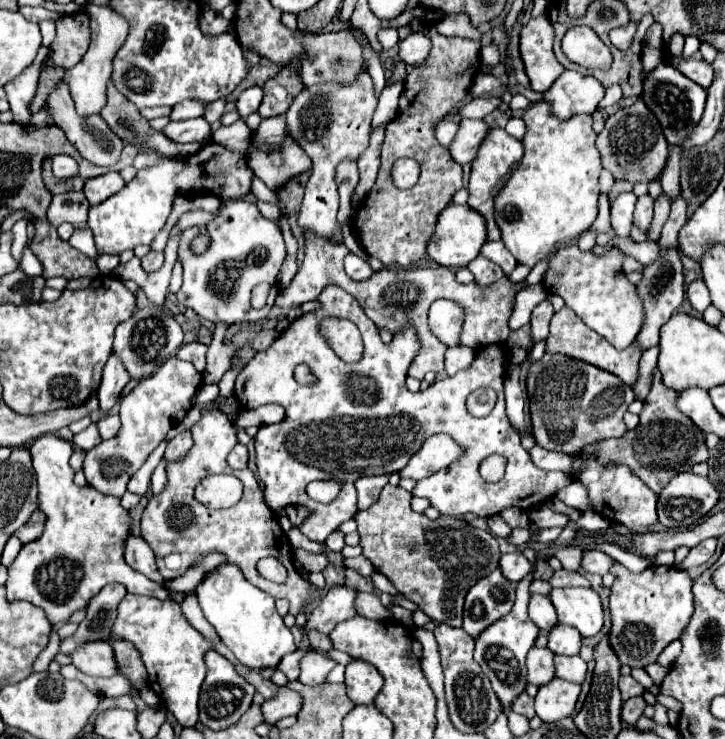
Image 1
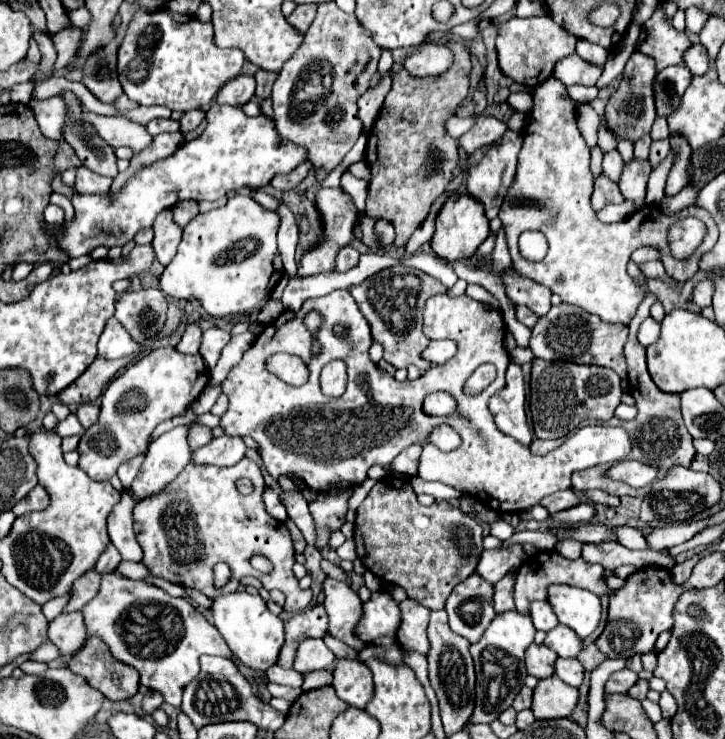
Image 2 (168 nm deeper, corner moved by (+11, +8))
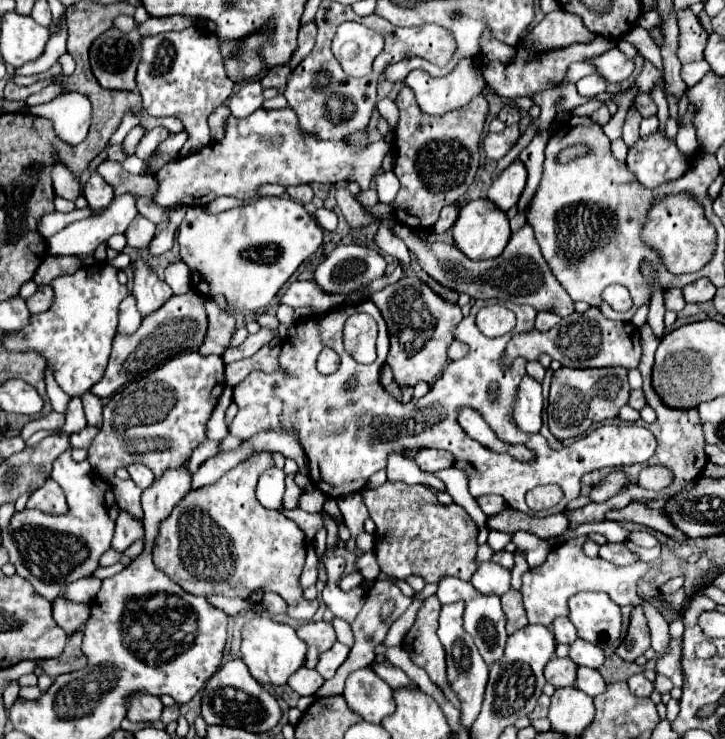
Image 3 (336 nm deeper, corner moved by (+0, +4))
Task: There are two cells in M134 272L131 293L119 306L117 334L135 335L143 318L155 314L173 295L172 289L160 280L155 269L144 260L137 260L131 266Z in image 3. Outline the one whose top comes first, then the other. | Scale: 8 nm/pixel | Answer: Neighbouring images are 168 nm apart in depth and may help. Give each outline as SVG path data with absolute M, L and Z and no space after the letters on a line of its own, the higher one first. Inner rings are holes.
M137 260L131 266L134 272L131 293L136 299L137 309L143 318L155 314L173 295L172 289L160 280L155 269L144 260Z
M128 293L119 306L119 318L117 323L117 334L135 335L142 322L142 314L137 309L136 299Z

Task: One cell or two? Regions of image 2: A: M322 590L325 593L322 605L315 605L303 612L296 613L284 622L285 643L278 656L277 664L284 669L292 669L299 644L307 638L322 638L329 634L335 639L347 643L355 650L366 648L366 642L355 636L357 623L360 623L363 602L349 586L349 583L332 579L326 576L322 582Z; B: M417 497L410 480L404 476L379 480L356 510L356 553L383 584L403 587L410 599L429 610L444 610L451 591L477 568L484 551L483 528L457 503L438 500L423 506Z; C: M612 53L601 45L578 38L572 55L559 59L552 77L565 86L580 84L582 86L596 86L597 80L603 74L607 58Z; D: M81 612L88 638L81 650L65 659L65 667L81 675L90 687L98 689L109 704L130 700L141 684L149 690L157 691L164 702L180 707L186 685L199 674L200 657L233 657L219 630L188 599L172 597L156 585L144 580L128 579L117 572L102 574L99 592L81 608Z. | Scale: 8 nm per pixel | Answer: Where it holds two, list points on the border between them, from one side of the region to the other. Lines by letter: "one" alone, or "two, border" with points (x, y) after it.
A: two, border (322, 604), (327, 615), (328, 633)
B: one
C: two, border (573, 52), (588, 60), (602, 68)
D: two, border (88, 636), (98, 636), (114, 658), (132, 666), (138, 673), (140, 683)

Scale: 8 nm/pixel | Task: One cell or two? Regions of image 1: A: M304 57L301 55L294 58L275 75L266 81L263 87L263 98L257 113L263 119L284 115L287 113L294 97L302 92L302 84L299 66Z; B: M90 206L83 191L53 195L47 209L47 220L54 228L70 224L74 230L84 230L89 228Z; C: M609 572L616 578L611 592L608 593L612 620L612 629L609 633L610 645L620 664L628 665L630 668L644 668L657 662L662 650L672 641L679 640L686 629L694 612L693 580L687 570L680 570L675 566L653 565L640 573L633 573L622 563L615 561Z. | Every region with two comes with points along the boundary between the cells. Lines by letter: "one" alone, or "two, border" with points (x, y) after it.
A: one
B: one
C: one

